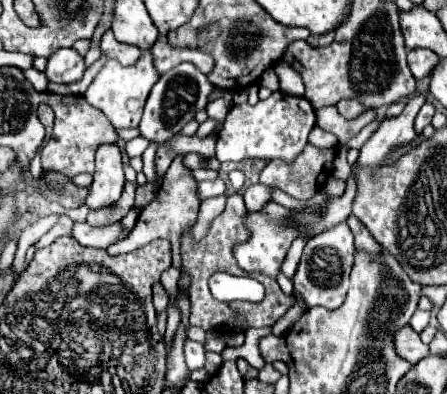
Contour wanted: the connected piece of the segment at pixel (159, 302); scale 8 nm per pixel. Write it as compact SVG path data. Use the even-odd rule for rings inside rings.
M156 283L156 285L152 287L152 295L154 295L154 307L156 307L156 311L158 311L158 313L164 311L164 307L168 305L168 293L166 293L166 289L162 287L162 283Z

